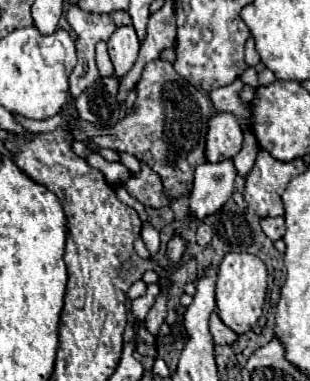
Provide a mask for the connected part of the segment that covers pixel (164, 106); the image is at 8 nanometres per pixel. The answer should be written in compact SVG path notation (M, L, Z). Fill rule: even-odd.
M155 59L145 65L143 75L135 89L137 89L137 101L133 111L113 127L95 127L89 121L75 119L63 113L57 113L45 121L31 121L17 115L17 121L23 127L27 127L31 133L79 129L99 147L125 151L129 155L135 155L139 161L145 161L155 173L159 173L165 191L171 199L183 197L191 193L195 167L205 163L205 133L207 133L207 121L213 113L211 101L199 89L189 85L189 81L177 75L173 65L163 59Z

